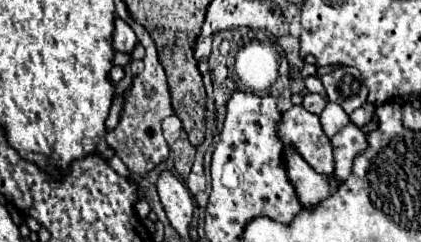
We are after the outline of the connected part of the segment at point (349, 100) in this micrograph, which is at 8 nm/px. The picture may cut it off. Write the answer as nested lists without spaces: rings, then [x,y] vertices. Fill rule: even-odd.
[[[337,67],[331,73],[321,77],[329,101],[343,107],[345,113],[351,113],[367,103],[369,89],[355,67]]]

